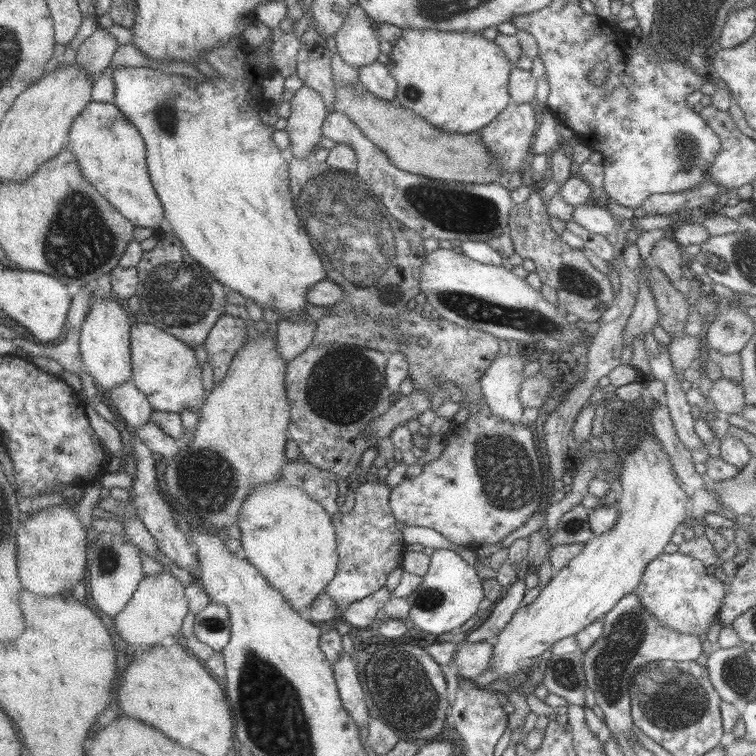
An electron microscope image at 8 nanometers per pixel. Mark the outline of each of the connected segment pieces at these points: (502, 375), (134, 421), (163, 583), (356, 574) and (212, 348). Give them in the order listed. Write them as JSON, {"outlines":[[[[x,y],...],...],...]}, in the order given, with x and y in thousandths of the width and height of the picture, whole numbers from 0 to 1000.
{"outlines":[[[[692,463],[685,468],[685,471],[675,471],[675,468],[659,468],[652,474],[648,485],[642,489],[634,501],[636,521],[646,537],[648,545],[652,550],[659,550],[663,556],[668,558],[676,558],[681,563],[688,563],[690,561],[690,549],[693,548],[693,540],[685,529],[685,521],[688,517],[688,511],[694,503],[693,500],[693,472],[689,468]]],[[[172,504],[153,511],[146,517],[146,529],[159,552],[172,569],[180,569],[185,563],[196,562],[204,540],[198,537],[193,522]]],[[[222,755],[190,761],[167,803],[151,816],[153,836],[159,839],[159,844],[175,854],[193,852],[200,857],[228,848],[230,841],[239,836],[243,816],[251,810],[249,795],[243,790],[243,778],[245,775]]],[[[481,636],[471,648],[471,667],[463,677],[439,683],[444,708],[447,749],[444,759],[429,778],[444,796],[444,802],[456,806],[462,799],[474,796],[484,788],[503,780],[511,772],[516,757],[530,749],[537,721],[526,688],[520,685],[515,669],[517,646],[508,638]]],[[[296,415],[280,430],[270,451],[275,480],[283,491],[283,507],[288,509],[299,497],[307,472],[325,454],[325,425]]]]}

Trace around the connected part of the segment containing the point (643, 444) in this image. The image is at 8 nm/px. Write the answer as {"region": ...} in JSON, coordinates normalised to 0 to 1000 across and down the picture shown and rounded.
{"region":[[[862,573],[847,582],[837,598],[829,599],[820,612],[820,623],[815,631],[817,653],[817,687],[807,701],[784,710],[772,718],[767,733],[751,746],[734,757],[729,767],[717,778],[712,790],[701,799],[688,803],[675,817],[667,833],[656,839],[651,847],[651,881],[644,899],[671,898],[687,886],[697,885],[704,872],[717,864],[728,862],[729,856],[746,844],[759,843],[766,833],[795,819],[812,800],[829,786],[839,784],[847,771],[852,753],[861,741],[878,731],[878,722],[886,717],[897,693],[906,690],[911,680],[911,657],[903,648],[902,640],[889,623],[886,604],[873,591]]]}

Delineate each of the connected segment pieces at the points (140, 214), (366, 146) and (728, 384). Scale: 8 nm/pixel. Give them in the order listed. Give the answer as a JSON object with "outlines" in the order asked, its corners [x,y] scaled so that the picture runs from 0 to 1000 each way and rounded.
{"outlines":[[[[120,132],[95,161],[86,193],[101,209],[111,237],[179,300],[206,303],[217,292],[217,274],[196,230],[192,188],[151,136]]],[[[450,147],[434,149],[429,163],[426,163],[426,180],[444,188],[444,190],[458,190],[468,198],[471,206],[471,228],[476,233],[479,242],[499,259],[501,267],[512,275],[512,282],[519,283],[526,294],[548,307],[553,307],[560,316],[577,315],[577,317],[628,317],[630,320],[647,320],[651,315],[661,310],[672,308],[675,276],[679,274],[675,251],[663,243],[614,243],[611,241],[590,241],[574,238],[571,234],[552,231],[550,229],[534,228],[513,210],[513,206],[500,196],[480,173]]],[[[956,499],[943,505],[935,530],[938,538],[947,541],[950,548],[956,552],[966,548],[979,549],[985,537],[983,515],[980,511]]]]}

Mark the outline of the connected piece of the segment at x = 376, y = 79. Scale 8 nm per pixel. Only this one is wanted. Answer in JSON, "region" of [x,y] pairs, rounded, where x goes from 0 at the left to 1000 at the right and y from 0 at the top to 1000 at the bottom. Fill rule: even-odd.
{"region":[[[496,79],[492,85],[472,91],[476,111],[484,116],[485,122],[505,132],[522,135],[525,108],[509,85]]]}

